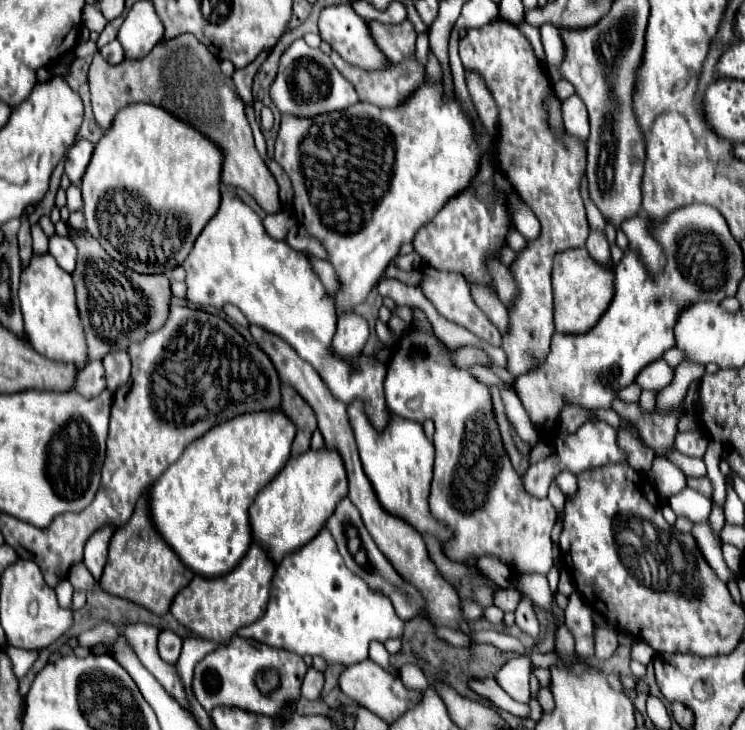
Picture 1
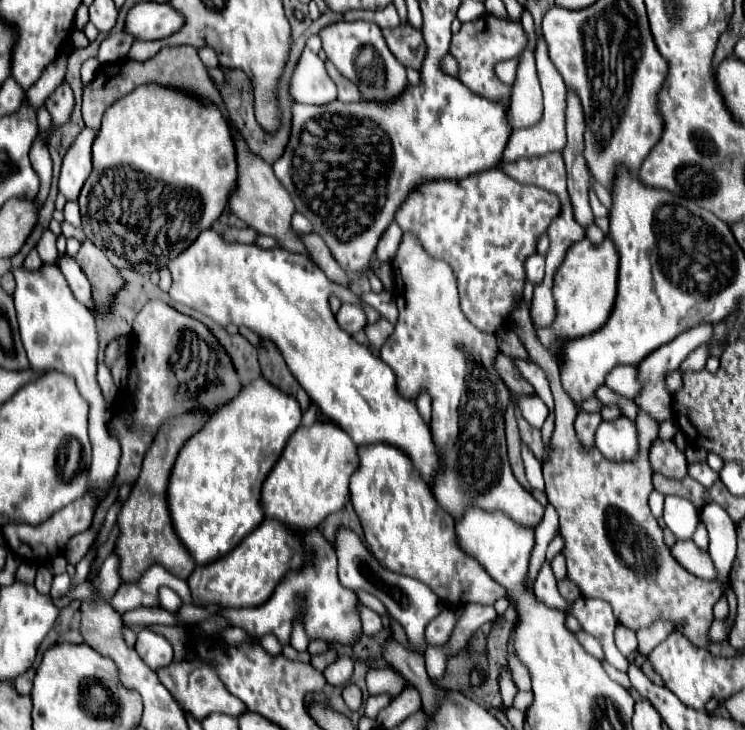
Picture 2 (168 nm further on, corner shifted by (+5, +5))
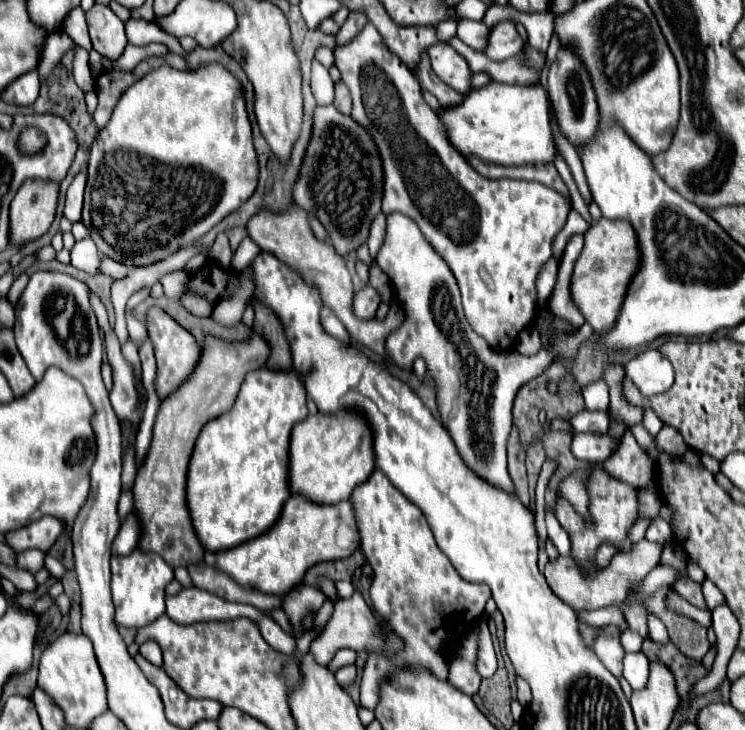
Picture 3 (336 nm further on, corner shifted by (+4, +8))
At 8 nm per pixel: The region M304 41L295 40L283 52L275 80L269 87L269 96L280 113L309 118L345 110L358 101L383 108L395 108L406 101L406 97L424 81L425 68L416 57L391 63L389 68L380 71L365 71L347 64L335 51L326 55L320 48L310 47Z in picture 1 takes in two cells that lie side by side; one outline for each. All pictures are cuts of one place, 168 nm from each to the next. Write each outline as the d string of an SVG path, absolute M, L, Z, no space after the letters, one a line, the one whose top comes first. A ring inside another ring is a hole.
M295 40L279 61L279 69L273 84L269 87L269 96L280 113L301 118L319 116L329 112L345 110L356 104L359 99L352 84L342 77L332 64L329 55L320 48L310 47L305 40Z
M332 51L329 56L332 59L332 64L342 74L342 77L346 78L349 84L352 84L359 101L369 102L369 104L375 104L378 107L397 107L398 104L406 101L406 97L410 96L414 89L418 88L418 85L424 81L425 77L425 68L420 65L416 57L400 63L391 63L389 68L380 71L365 71L347 64L335 51Z

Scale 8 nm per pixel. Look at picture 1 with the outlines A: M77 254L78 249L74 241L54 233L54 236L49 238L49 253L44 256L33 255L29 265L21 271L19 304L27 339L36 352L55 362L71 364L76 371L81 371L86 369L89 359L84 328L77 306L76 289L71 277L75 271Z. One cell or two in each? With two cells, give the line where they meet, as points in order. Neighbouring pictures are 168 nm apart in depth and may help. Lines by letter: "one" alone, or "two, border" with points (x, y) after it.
A: two, border (48, 253), (58, 264), (70, 275)

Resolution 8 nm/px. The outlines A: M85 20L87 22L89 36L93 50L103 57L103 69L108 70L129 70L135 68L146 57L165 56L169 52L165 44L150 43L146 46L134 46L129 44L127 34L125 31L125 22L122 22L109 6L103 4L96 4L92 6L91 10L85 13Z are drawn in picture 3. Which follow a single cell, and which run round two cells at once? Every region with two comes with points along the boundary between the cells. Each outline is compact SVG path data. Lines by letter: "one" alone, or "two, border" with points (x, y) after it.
A: two, border (128, 43), (116, 59), (112, 61), (107, 58), (103, 59)

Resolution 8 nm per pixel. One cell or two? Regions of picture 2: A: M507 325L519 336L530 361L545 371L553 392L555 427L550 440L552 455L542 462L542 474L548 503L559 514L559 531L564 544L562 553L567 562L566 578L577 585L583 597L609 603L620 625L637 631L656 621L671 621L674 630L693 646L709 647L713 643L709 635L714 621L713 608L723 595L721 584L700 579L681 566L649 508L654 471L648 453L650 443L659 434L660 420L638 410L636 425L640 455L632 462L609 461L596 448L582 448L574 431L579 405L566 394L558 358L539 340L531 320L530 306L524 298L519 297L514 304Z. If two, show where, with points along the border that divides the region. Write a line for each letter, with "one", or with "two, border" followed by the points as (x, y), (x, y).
A: one

